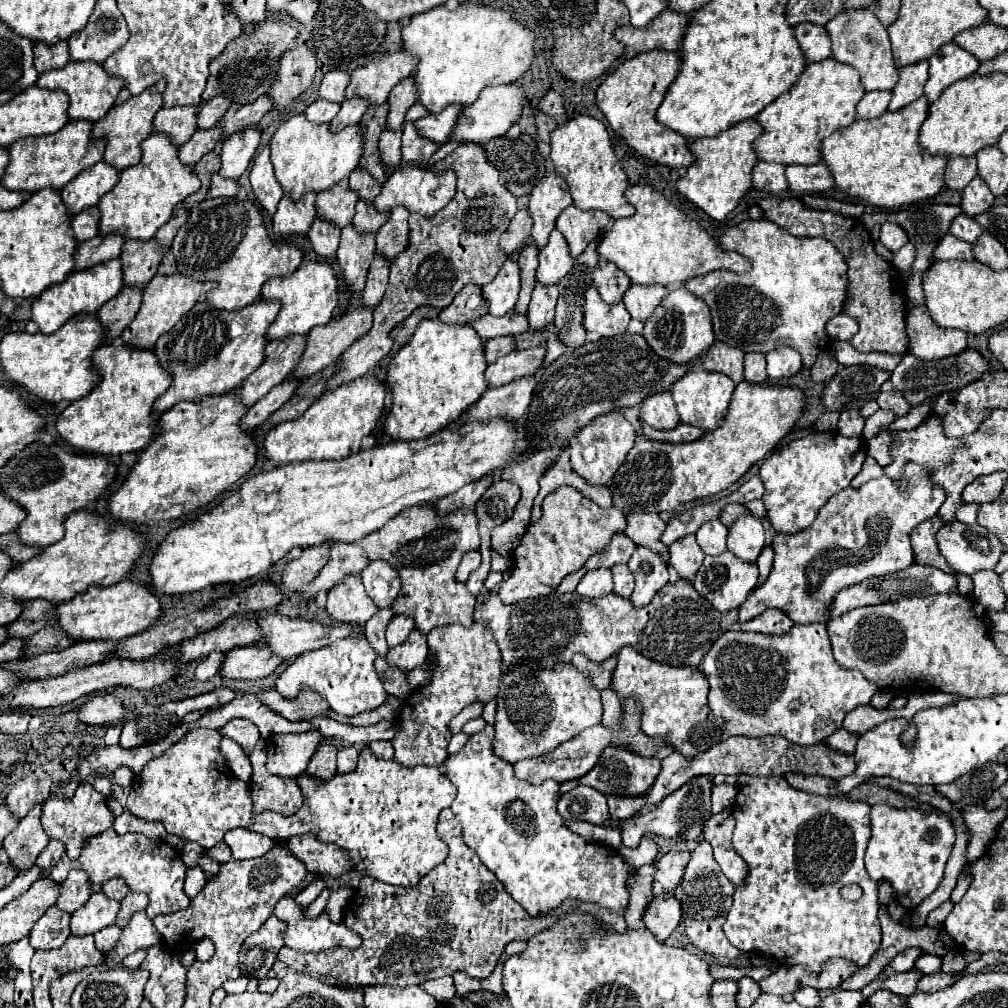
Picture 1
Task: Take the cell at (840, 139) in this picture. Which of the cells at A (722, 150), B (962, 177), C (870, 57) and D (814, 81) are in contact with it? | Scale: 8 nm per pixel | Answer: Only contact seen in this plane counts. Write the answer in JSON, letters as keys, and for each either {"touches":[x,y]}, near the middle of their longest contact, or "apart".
{"A":"apart","B":{"touches":[945,171]},"C":"apart","D":{"touches":[830,134]}}

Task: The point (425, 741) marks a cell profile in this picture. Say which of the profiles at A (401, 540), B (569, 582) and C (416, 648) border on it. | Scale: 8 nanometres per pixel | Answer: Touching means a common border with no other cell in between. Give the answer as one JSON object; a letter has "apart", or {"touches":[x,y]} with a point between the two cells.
{"A":{"touches":[452,623]},"B":"apart","C":{"touches":[428,645]}}

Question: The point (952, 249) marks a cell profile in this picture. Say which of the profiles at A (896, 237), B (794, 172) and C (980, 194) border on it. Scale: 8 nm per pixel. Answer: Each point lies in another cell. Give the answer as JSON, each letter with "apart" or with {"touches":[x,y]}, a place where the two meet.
{"A":"apart","B":"apart","C":"apart"}

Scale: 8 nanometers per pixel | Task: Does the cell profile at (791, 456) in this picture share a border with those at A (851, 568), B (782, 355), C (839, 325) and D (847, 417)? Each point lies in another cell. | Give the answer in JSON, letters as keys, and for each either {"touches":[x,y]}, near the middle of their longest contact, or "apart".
{"A":{"touches":[815,517]},"B":"apart","C":"apart","D":{"touches":[847,436]}}

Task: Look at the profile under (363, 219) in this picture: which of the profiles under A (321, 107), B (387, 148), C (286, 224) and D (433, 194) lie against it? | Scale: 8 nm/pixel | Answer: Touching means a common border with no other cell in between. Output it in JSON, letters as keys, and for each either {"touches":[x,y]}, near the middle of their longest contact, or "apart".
{"A":"apart","B":"apart","C":"apart","D":{"touches":[377,209]}}

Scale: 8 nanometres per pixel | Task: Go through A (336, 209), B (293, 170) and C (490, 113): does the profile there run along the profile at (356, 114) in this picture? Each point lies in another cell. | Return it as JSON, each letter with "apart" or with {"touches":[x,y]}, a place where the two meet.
{"A":"apart","B":{"touches":[342,128]},"C":"apart"}

